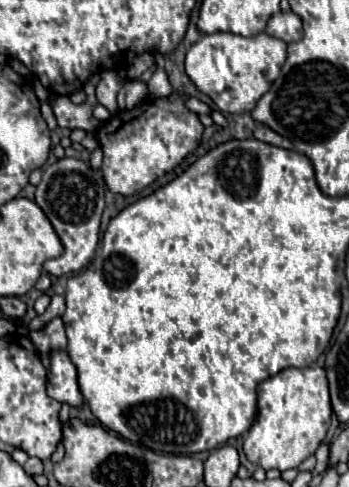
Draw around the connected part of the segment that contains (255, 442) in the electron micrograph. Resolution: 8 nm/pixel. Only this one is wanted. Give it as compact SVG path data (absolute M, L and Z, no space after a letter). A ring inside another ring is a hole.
M288 367L262 381L258 393L258 417L244 435L244 453L254 465L268 469L296 469L306 457L314 455L326 439L332 419L328 379L322 367Z

